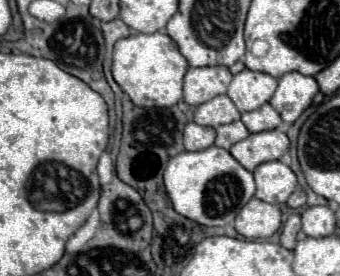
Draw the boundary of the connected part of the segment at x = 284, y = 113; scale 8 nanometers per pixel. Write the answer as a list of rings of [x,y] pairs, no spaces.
[[[290,72],[278,80],[278,88],[270,98],[270,106],[282,116],[284,122],[292,124],[310,106],[316,92],[318,84],[312,76]]]

